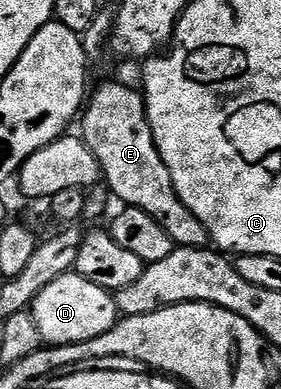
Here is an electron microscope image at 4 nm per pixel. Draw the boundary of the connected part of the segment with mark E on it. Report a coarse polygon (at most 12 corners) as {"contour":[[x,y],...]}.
{"contour":[[104,84],[78,120],[103,183],[173,245],[208,231],[174,190],[141,93]]}

